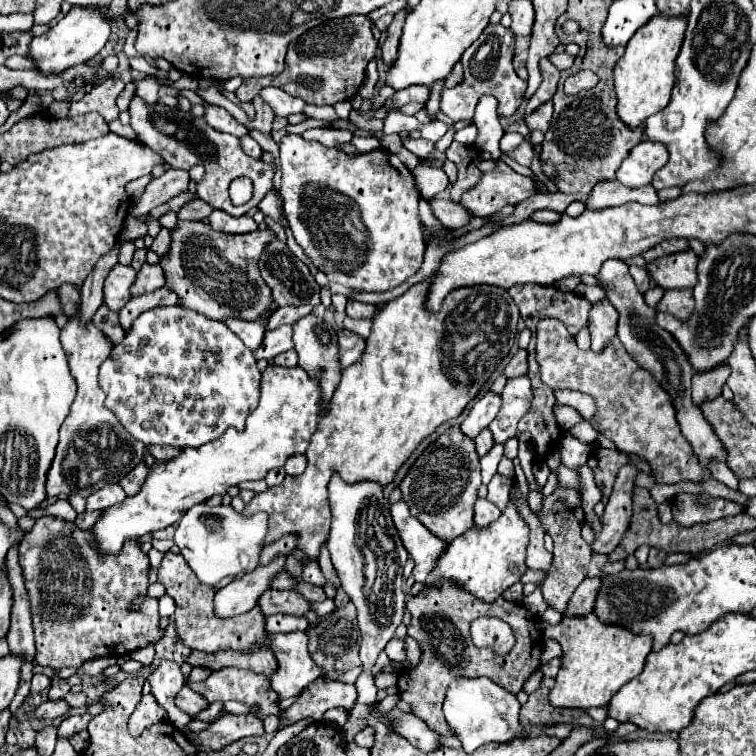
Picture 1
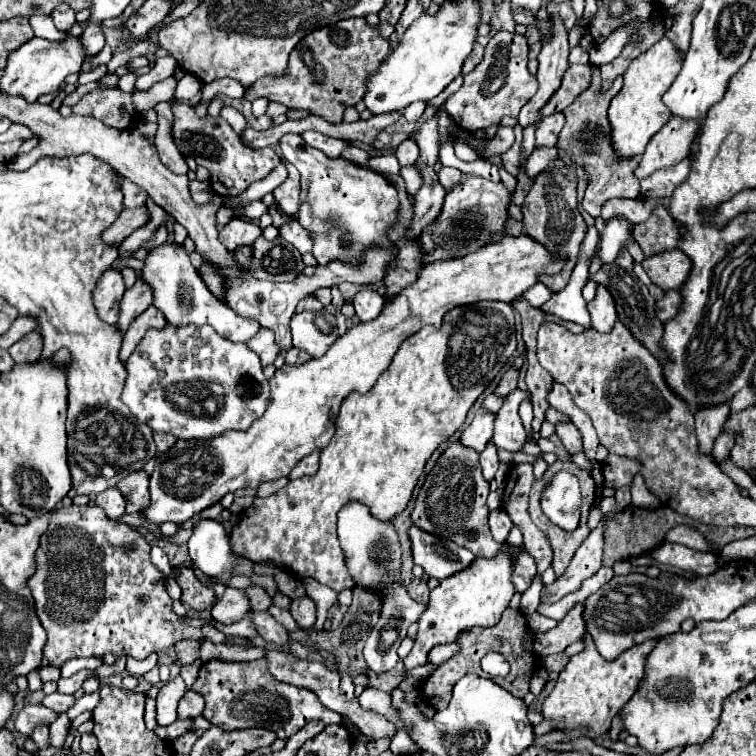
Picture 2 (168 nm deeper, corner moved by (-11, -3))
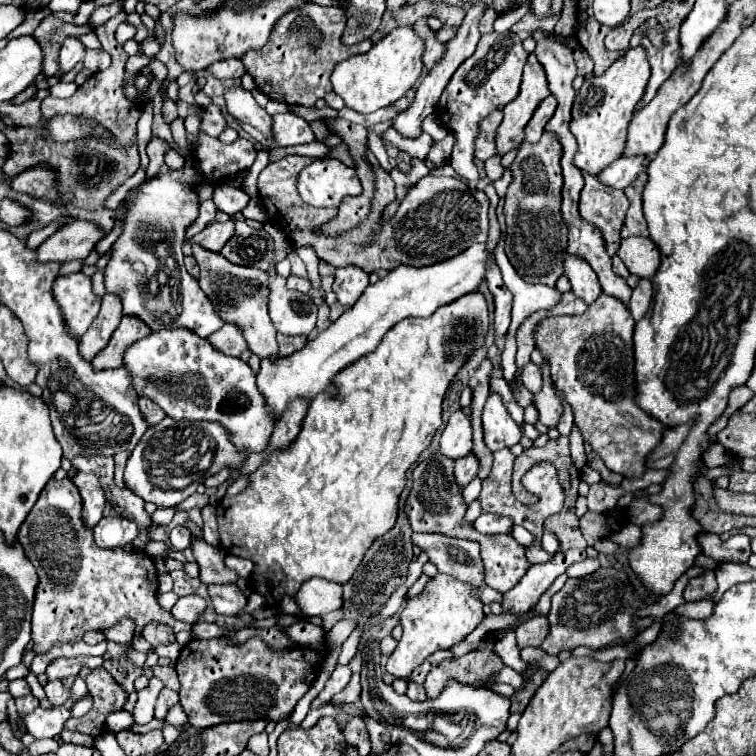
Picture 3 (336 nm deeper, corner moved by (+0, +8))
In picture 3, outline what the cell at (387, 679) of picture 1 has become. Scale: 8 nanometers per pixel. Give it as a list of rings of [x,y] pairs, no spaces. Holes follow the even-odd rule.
[[[210,584],[208,596],[214,610],[224,616],[238,614],[246,604],[246,596],[240,592],[236,584]]]

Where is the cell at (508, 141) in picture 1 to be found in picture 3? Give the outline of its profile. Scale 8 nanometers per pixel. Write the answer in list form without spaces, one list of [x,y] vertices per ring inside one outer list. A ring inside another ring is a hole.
[[[490,32],[480,38],[476,52],[466,58],[460,68],[450,78],[448,86],[444,88],[436,114],[442,122],[442,126],[454,134],[454,150],[450,154],[450,166],[454,172],[468,182],[472,190],[476,190],[478,184],[478,170],[474,166],[474,140],[476,140],[476,124],[488,112],[496,110],[502,104],[512,102],[520,92],[520,80],[522,80],[522,68],[526,64],[528,52],[522,48],[522,40],[514,32]]]

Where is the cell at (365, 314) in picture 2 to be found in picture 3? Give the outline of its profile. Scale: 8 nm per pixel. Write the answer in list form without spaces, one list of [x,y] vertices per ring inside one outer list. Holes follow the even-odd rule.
[[[354,264],[336,268],[332,290],[342,306],[354,306],[356,300],[366,290],[366,286],[368,286],[368,274],[362,268],[356,268]]]

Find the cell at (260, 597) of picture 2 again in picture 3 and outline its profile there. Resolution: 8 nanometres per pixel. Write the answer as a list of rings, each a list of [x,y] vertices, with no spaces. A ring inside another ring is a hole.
[[[192,534],[190,548],[196,564],[200,566],[200,580],[204,584],[234,584],[238,580],[238,574],[224,566],[224,552],[220,548],[210,546],[196,534]]]

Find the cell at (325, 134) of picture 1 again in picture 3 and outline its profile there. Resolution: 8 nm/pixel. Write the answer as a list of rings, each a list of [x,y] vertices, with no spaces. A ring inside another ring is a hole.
[[[274,114],[272,116],[272,134],[268,138],[270,146],[294,146],[314,142],[314,132],[308,122],[296,114]]]

